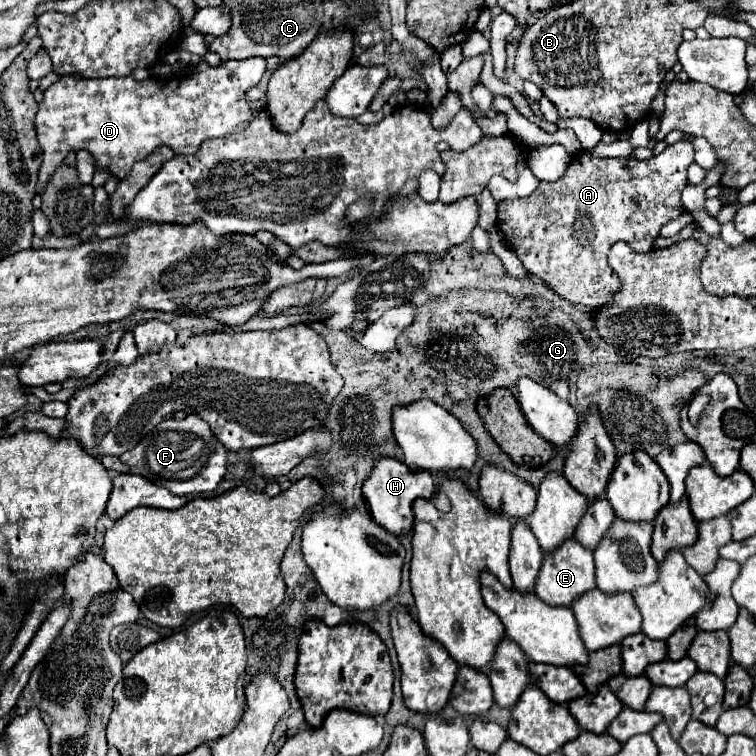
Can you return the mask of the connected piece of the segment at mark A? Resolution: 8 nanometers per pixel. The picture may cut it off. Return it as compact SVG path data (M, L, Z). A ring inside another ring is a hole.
M691 137L647 161L593 159L581 151L573 155L571 167L559 181L541 181L529 197L499 201L497 227L531 275L543 279L563 299L599 309L619 287L617 275L607 265L611 245L625 241L639 253L653 249L659 229L683 213L681 191L693 155Z

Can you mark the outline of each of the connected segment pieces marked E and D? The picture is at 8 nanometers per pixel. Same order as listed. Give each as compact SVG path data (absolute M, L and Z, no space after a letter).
M569 539L557 551L545 555L541 571L537 575L537 585L535 585L535 595L541 601L545 601L551 607L571 607L575 599L579 599L583 593L593 589L597 589L593 551L581 547L575 539Z
M249 57L243 61L223 61L223 65L217 69L201 61L197 65L179 69L173 75L173 81L169 81L163 87L157 81L139 81L133 85L133 77L123 77L123 79L61 77L57 83L45 89L45 97L39 103L39 111L35 115L37 139L43 149L43 165L39 171L37 193L43 191L53 169L65 161L71 149L73 151L87 149L95 157L97 167L109 167L111 173L119 179L129 175L135 161L145 159L145 155L149 155L153 149L161 145L171 147L177 155L193 155L205 139L223 137L253 117L251 105L245 99L245 91L261 81L265 69L267 69L267 61L263 57Z

